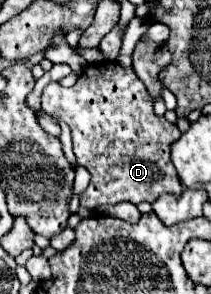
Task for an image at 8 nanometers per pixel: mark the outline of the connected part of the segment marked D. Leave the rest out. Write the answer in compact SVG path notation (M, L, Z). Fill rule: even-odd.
M117 61L93 63L79 75L73 87L49 83L41 95L41 105L45 113L61 117L71 127L77 163L91 173L91 183L81 195L83 207L93 211L101 205L115 205L119 201L131 201L135 205L141 201L153 203L163 193L179 195L183 191L181 179L177 179L177 171L169 159L169 145L181 137L181 131L175 123L155 115L153 99L149 99L149 91L135 75L133 67L121 67Z

